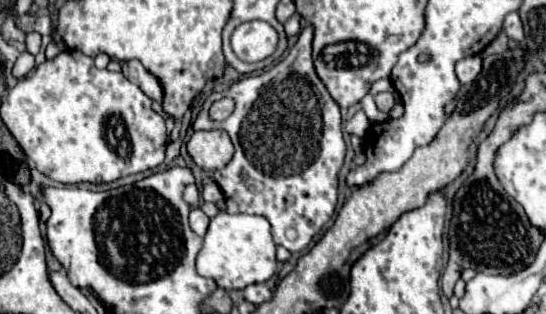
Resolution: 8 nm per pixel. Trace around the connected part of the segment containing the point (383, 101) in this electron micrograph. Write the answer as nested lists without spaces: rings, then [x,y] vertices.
[[[380,92],[380,94],[376,94],[374,96],[374,100],[376,100],[376,106],[378,106],[378,110],[380,112],[390,112],[392,110],[392,106],[394,106],[394,96],[390,94],[390,92]]]

